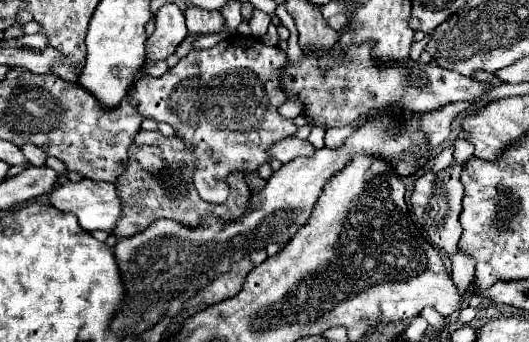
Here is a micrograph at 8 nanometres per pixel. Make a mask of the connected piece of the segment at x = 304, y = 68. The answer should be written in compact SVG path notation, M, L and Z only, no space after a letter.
M339 41L323 57L313 57L313 53L303 53L295 63L287 61L281 75L281 89L287 99L297 99L305 105L305 117L309 125L323 129L341 127L357 123L361 117L373 109L383 109L387 105L403 105L409 111L433 111L439 105L455 101L473 101L491 85L461 77L449 69L439 67L435 61L423 63L407 59L407 63L377 63L371 55L373 41L363 45L343 47Z

